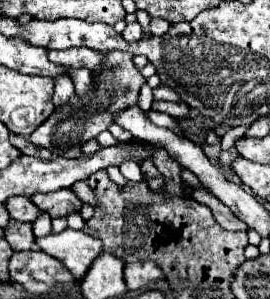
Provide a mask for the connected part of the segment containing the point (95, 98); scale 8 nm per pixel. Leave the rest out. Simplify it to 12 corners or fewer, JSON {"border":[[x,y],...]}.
{"border":[[104,52],[86,96],[70,96],[28,140],[54,156],[138,104],[146,78],[130,52]]}

